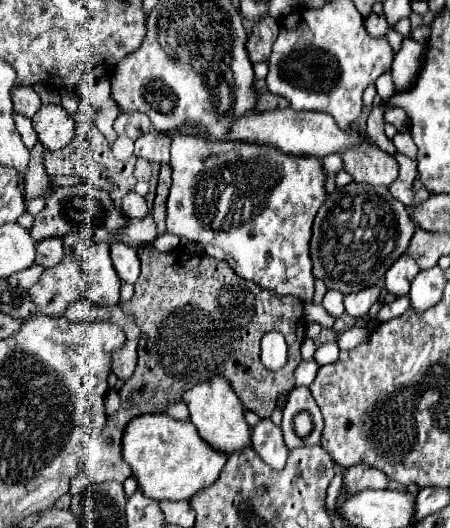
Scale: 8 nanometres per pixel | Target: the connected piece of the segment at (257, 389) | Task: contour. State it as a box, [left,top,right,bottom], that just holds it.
[102,248,306,482]

